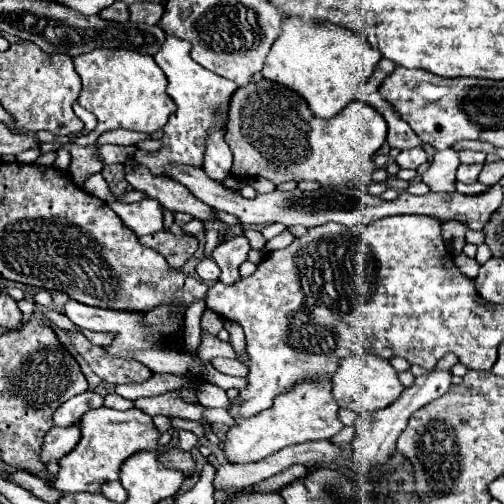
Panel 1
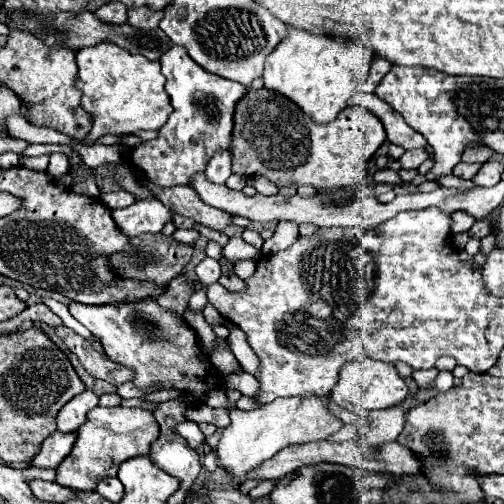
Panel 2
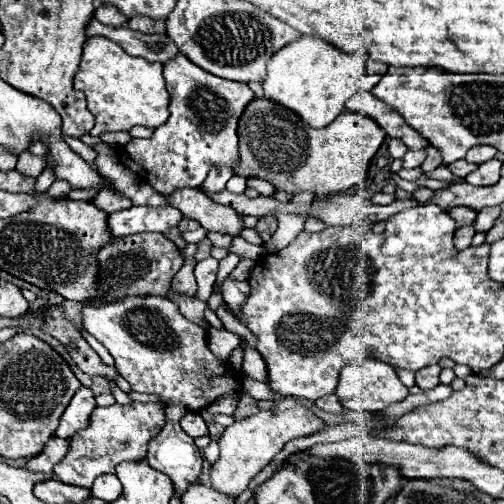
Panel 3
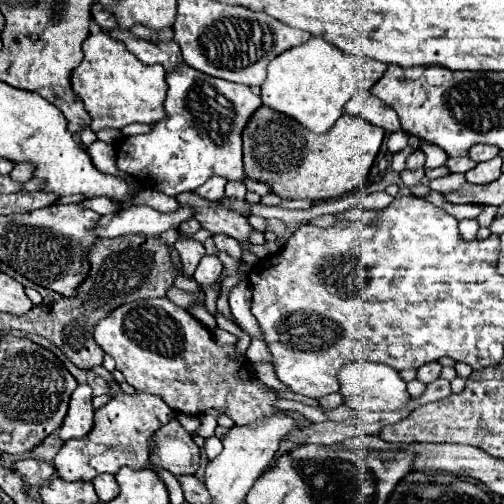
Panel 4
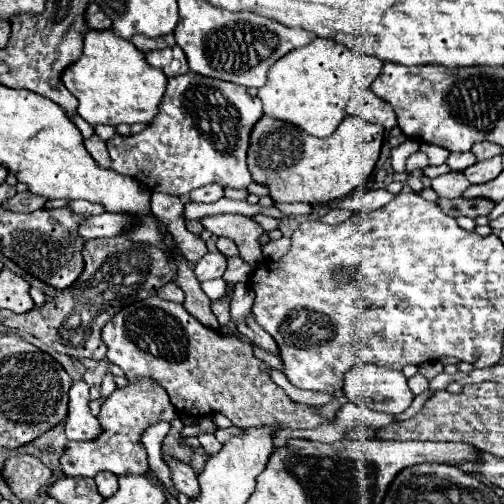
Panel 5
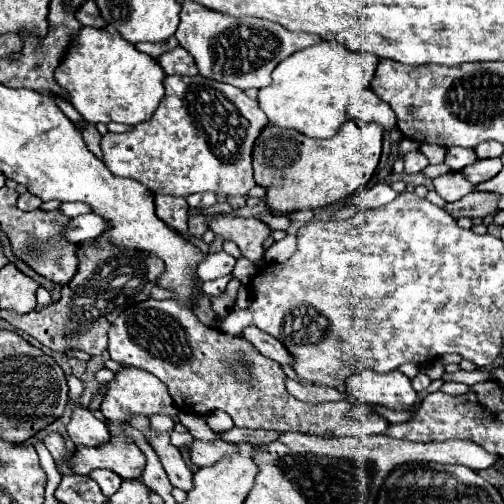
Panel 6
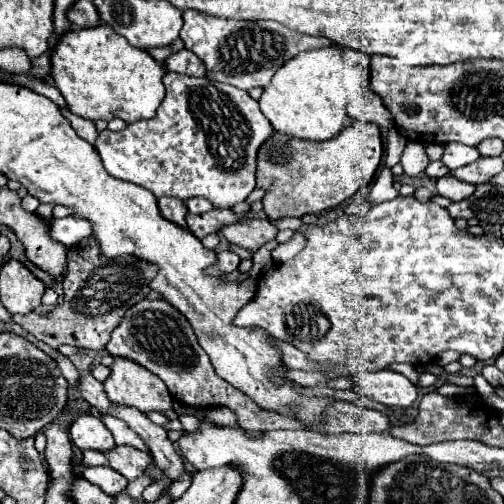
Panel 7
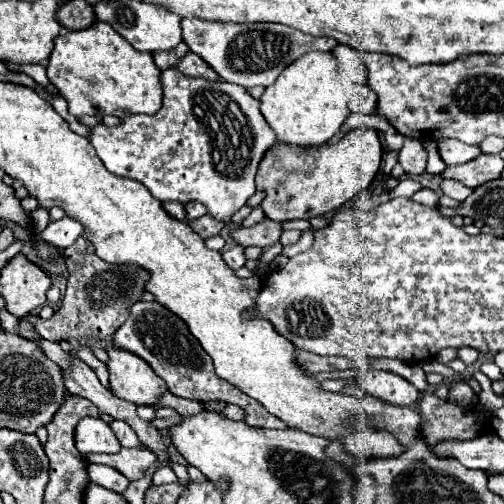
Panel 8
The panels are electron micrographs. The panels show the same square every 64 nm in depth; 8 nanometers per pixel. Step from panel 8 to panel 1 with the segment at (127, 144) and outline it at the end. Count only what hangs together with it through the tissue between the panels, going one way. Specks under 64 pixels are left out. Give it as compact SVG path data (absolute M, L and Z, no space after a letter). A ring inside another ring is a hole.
M166 34L164 44L160 50L154 54L156 64L162 68L162 72L168 78L168 96L178 104L178 110L170 116L168 124L164 126L164 138L162 138L162 148L158 152L146 152L146 150L136 150L134 158L148 166L150 172L156 176L164 176L162 168L164 164L190 164L190 166L202 166L204 162L204 136L208 128L216 122L214 112L218 110L222 114L222 124L226 124L226 104L232 96L232 92L238 88L234 82L202 68L198 62L192 60L190 56L190 44L182 38L176 38L174 34Z

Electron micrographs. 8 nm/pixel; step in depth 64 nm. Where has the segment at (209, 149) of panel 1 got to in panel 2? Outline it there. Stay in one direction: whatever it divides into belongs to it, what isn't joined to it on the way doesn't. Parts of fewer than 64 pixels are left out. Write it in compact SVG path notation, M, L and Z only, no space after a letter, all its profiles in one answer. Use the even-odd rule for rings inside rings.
M226 148L218 150L218 152L208 160L208 166L206 166L206 170L204 170L206 178L208 178L210 182L214 182L214 184L224 184L226 178L232 174L232 170L230 170L232 162L230 162L230 160L232 160L232 154L230 154Z

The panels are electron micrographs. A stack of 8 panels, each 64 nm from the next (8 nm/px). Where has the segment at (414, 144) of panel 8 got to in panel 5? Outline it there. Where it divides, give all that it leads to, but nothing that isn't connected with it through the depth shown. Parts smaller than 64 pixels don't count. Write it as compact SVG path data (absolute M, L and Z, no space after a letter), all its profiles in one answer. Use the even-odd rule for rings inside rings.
M416 152L412 154L408 160L406 160L406 170L412 172L412 170L422 170L428 166L428 158L424 152Z

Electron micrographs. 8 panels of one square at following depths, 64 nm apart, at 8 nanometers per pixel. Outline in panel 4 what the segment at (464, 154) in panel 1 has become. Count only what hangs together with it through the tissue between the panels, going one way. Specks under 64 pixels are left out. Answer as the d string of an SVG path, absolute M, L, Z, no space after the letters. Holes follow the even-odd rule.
M476 144L470 148L470 158L474 162L486 162L486 160L492 160L496 154L500 154L500 150L496 146L488 146L488 144Z

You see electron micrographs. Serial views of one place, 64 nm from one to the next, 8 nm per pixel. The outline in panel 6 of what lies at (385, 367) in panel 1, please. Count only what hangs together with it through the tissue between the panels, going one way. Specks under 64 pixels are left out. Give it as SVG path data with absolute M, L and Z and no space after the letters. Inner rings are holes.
M364 368L346 380L346 392L366 406L384 406L388 410L408 410L416 402L416 392L402 372L388 374Z

